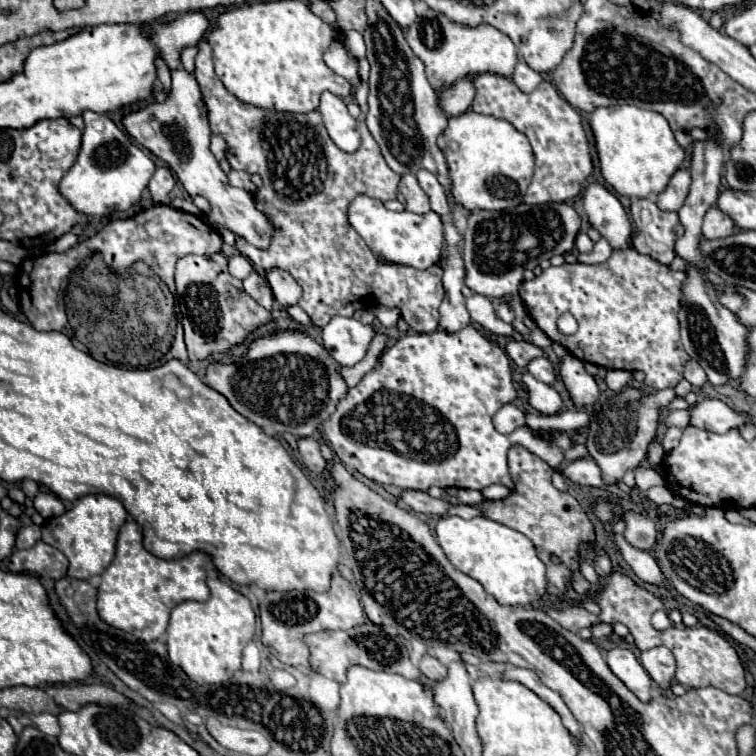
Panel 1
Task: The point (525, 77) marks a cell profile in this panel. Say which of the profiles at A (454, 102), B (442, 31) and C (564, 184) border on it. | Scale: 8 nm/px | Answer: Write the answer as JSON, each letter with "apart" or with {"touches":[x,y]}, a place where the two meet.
{"A":"apart","B":{"touches":[514,66]},"C":{"touches":[521,89]}}

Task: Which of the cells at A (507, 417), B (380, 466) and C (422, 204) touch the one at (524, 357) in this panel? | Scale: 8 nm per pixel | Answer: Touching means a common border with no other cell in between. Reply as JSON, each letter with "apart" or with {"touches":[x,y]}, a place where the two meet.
{"A":"apart","B":{"touches":[508,356]},"C":"apart"}

